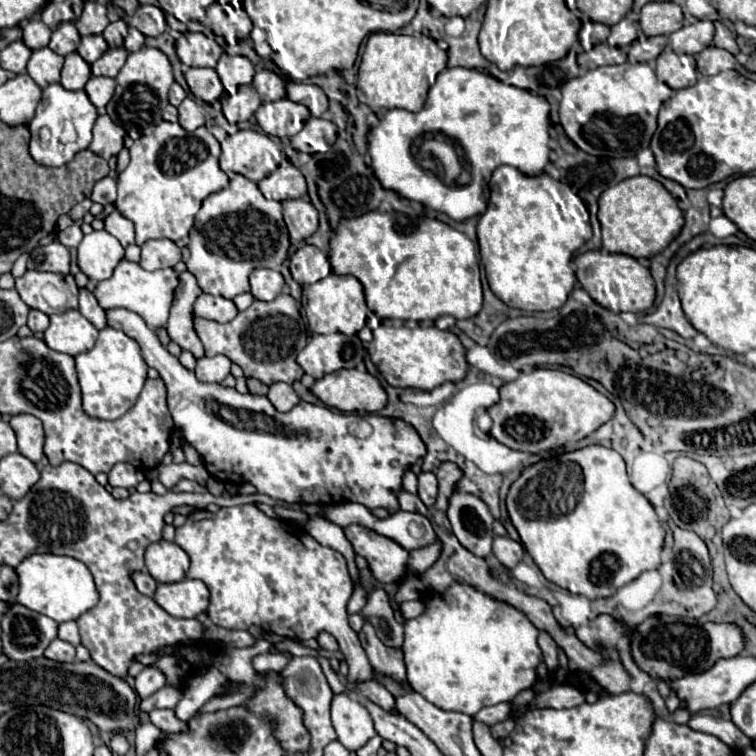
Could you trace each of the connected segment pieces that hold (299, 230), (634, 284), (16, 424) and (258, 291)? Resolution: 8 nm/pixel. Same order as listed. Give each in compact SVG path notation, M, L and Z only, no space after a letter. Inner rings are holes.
M285 200L282 207L291 242L303 242L317 230L317 210L311 202Z
M589 250L575 258L575 276L597 304L601 304L603 308L609 308L615 314L617 312L641 314L653 306L655 282L649 274L649 268L641 266L633 256L609 254L603 250Z
M17 414L11 418L9 424L17 436L19 452L37 464L43 458L43 424L41 424L41 420L35 416L29 416L29 414Z
M257 268L251 276L251 294L257 300L275 300L285 286L283 276L277 270L269 270L269 268Z

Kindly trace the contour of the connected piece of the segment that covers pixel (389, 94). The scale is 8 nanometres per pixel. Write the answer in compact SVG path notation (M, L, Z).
M375 32L369 36L357 82L358 99L372 111L385 108L403 108L409 112L419 112L425 104L429 88L435 83L438 74L425 74L425 64L429 58L429 46L417 35L389 34Z

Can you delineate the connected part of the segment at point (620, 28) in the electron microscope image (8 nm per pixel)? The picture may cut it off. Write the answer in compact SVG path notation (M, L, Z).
M623 18L619 24L611 28L609 36L609 46L627 46L637 38L637 24L631 22L629 18Z

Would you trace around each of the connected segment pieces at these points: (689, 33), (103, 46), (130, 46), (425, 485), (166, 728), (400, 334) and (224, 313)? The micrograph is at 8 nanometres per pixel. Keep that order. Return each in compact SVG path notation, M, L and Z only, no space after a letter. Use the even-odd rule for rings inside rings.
M699 20L695 24L683 26L681 30L673 32L669 36L669 46L677 54L699 54L713 42L713 22L711 20Z
M83 36L77 52L81 54L81 58L83 58L85 62L93 64L107 48L109 48L109 44L105 42L103 36Z
M129 28L129 34L127 34L127 38L125 38L125 48L127 48L129 52L135 52L135 50L143 48L144 44L145 36L143 36L139 30Z
M419 472L417 478L419 478L419 498L427 508L431 508L437 498L437 478L433 472Z
M153 710L149 712L151 722L163 732L163 734L177 734L177 732L189 732L189 724L179 720L173 710Z
M381 324L377 330L373 330L369 356L379 368L381 376L397 388L417 388L429 392L443 382L459 382L467 374L465 348L461 346L459 338L449 330L439 330L437 326L407 328Z
M201 294L195 302L195 316L215 320L215 322L229 322L237 314L237 308L231 300L225 300L221 296L209 296Z

